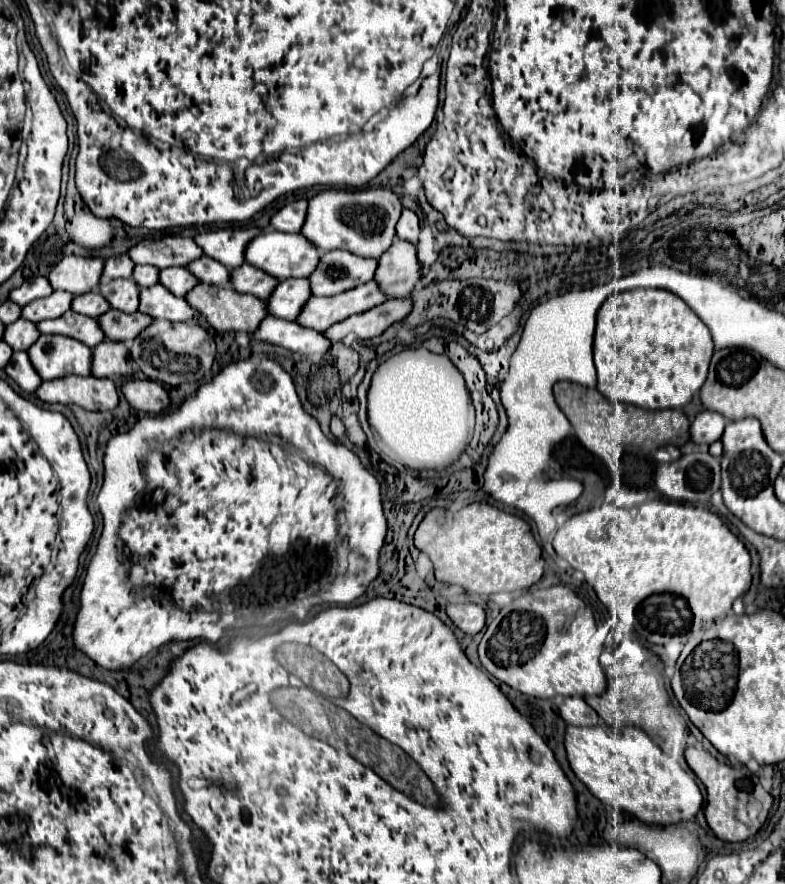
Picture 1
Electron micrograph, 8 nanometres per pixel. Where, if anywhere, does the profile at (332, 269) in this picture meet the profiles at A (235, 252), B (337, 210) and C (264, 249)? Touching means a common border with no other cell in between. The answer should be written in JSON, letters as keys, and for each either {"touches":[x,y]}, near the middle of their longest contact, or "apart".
{"A":"apart","B":{"touches":[354,253]},"C":{"touches":[315,267]}}

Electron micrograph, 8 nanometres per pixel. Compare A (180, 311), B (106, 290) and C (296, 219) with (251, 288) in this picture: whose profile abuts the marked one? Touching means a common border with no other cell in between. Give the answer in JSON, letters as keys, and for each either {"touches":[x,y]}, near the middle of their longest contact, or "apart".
{"A":"apart","B":"apart","C":"apart"}

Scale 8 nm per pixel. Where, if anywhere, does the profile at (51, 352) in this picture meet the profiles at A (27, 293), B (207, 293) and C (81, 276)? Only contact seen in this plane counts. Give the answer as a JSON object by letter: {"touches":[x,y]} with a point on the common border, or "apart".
{"A":"apart","B":"apart","C":"apart"}

